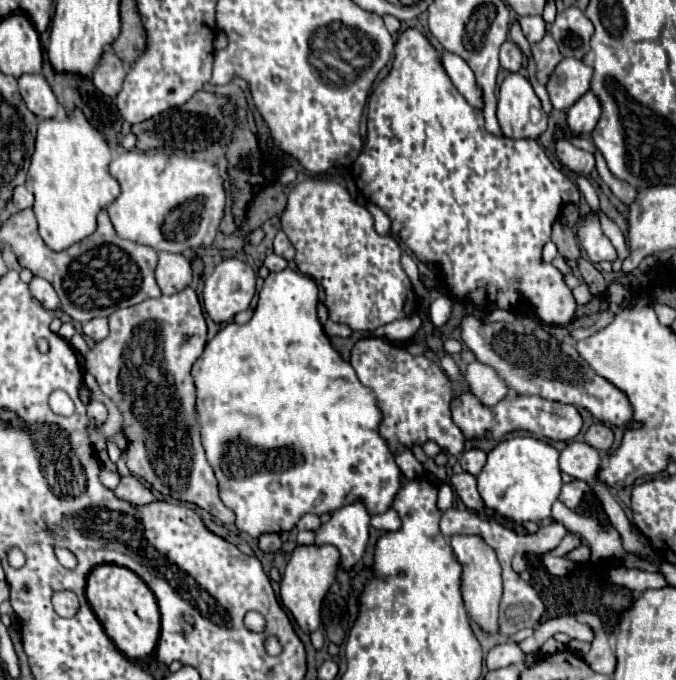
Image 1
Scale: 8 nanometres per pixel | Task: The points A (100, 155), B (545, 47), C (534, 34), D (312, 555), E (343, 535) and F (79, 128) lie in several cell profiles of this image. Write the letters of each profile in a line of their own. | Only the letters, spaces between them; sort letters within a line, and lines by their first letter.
A F
B
C
D
E

